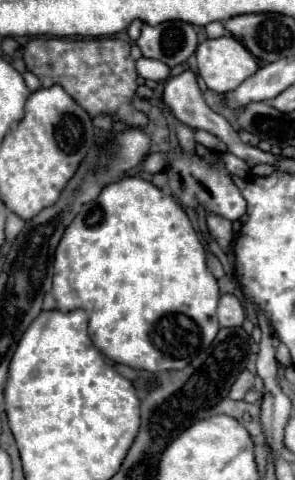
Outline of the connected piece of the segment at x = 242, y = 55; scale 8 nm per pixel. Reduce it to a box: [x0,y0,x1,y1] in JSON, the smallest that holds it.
[197,36,255,92]

